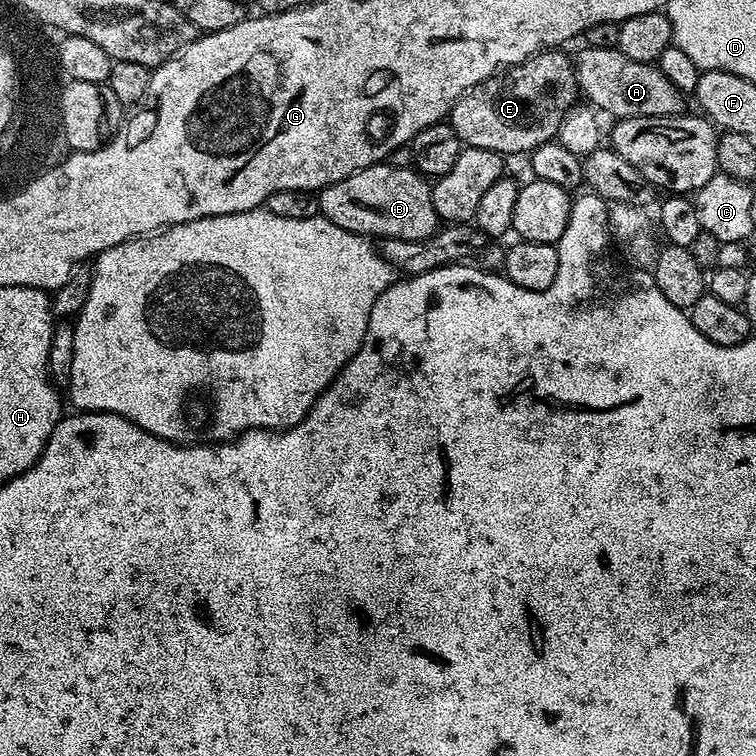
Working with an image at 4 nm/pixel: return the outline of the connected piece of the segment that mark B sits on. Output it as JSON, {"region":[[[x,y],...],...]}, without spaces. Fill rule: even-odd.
{"region":[[[390,162],[372,164],[319,189],[318,199],[321,216],[365,238],[428,239],[442,224],[434,210],[432,184],[412,168],[396,168]]]}

